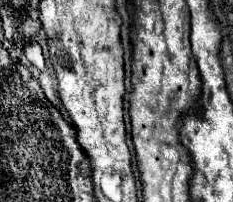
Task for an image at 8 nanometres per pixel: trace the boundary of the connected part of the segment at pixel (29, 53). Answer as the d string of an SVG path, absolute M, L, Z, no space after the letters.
M31 40L31 42L25 46L25 56L27 56L27 60L29 60L33 66L37 66L39 70L45 70L45 58L43 58L41 46L39 46L35 40Z

